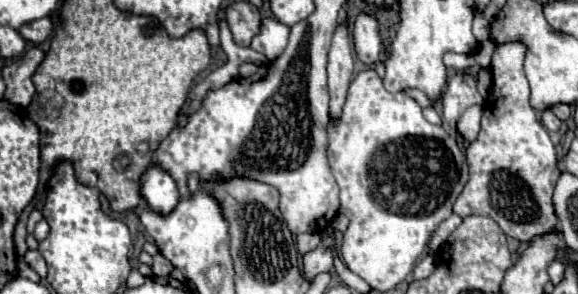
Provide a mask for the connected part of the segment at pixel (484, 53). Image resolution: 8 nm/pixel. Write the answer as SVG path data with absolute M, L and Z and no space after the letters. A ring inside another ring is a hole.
M488 40L474 52L474 60L480 68L490 68L492 66L492 54L494 54L494 44Z

